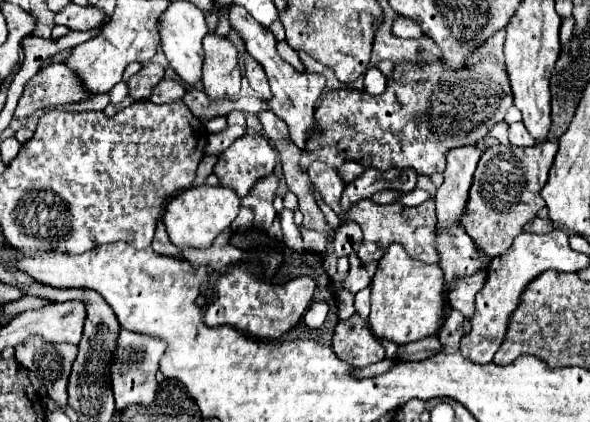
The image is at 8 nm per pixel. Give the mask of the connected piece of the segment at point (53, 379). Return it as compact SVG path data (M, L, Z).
M30 338L22 346L16 346L18 362L32 370L46 386L48 396L58 404L66 404L66 382L70 376L76 348L70 342L42 342L42 338Z

